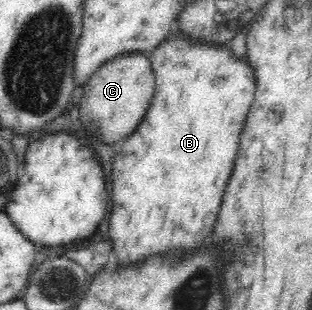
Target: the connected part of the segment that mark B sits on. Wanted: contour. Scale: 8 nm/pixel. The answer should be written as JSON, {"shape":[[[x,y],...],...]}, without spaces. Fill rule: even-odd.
{"shape":[[[173,33],[160,42],[152,51],[151,56],[148,56],[155,73],[155,92],[153,99],[143,120],[139,122],[139,128],[135,128],[135,132],[131,132],[125,140],[121,140],[115,150],[113,156],[113,188],[111,198],[113,199],[113,208],[111,212],[111,220],[109,220],[109,231],[111,234],[111,242],[113,243],[113,251],[117,257],[116,263],[125,265],[133,260],[141,260],[143,256],[149,256],[151,252],[173,252],[175,248],[193,248],[203,244],[203,240],[207,238],[207,234],[211,232],[211,226],[217,222],[217,212],[221,208],[223,194],[233,167],[235,159],[238,156],[239,140],[241,132],[245,125],[249,109],[253,105],[256,94],[256,78],[255,71],[251,67],[251,63],[247,61],[247,57],[237,57],[231,52],[231,47],[221,43],[209,43],[209,41],[199,41],[189,38],[187,33]]]}

